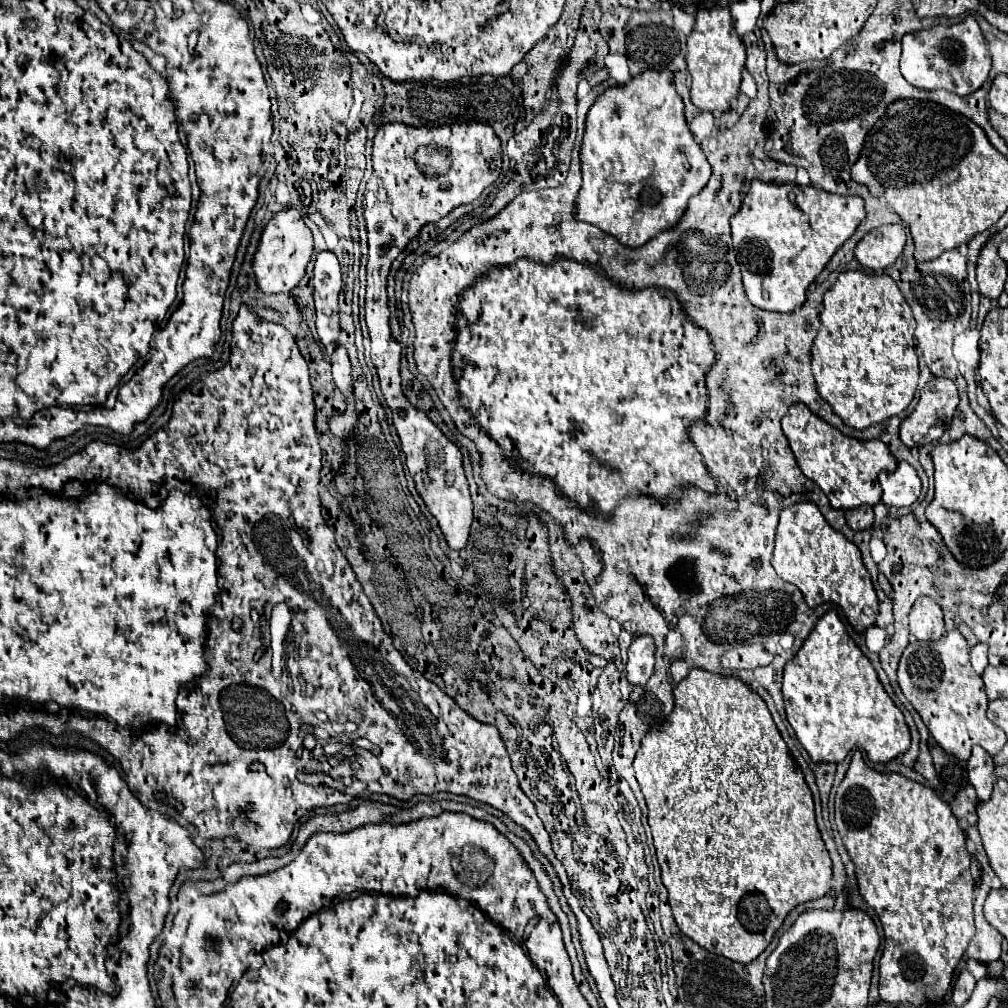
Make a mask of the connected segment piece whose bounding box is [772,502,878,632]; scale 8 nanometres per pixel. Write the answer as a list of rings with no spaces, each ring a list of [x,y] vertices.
[[[798,502],[780,512],[772,566],[782,580],[794,584],[804,594],[810,608],[824,602],[838,604],[856,632],[864,632],[876,622],[878,598],[858,546],[830,528],[816,504]]]

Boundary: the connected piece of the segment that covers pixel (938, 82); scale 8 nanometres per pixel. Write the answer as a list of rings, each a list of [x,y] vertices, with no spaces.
[[[972,16],[952,26],[934,26],[930,30],[910,32],[902,38],[902,76],[920,90],[948,90],[958,96],[968,96],[976,92],[992,68],[986,42],[982,38],[980,26]]]

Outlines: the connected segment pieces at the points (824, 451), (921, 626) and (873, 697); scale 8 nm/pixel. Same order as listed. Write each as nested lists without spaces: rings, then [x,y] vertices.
[[[802,402],[788,408],[786,416],[782,418],[782,432],[790,442],[802,474],[824,490],[832,508],[850,510],[880,502],[882,490],[878,484],[878,472],[896,468],[896,458],[890,454],[884,442],[848,438],[812,414]]]
[[[928,596],[918,598],[910,610],[910,634],[918,642],[938,640],[944,634],[942,608]]]
[[[836,610],[826,612],[802,648],[784,668],[786,718],[812,762],[842,762],[852,748],[864,748],[872,764],[886,764],[910,748],[902,712],[882,688],[876,670],[848,636]]]

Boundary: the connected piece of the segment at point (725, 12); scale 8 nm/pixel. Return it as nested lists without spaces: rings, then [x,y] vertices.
[[[714,6],[696,12],[694,30],[690,32],[686,42],[686,64],[692,78],[690,94],[694,106],[702,112],[726,112],[732,98],[738,94],[742,70],[746,64],[746,48],[734,30],[728,8]]]

